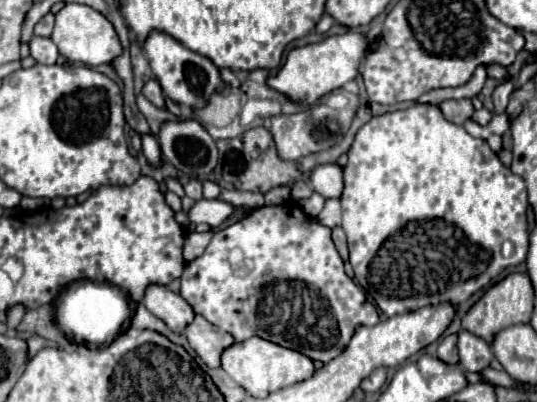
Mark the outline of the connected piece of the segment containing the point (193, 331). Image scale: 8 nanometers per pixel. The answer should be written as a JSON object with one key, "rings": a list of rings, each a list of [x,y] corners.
{"rings":[[[195,315],[195,319],[187,325],[187,339],[195,353],[209,365],[217,367],[223,349],[233,345],[233,337],[227,331],[219,331],[219,327],[207,323],[203,315]]]}

